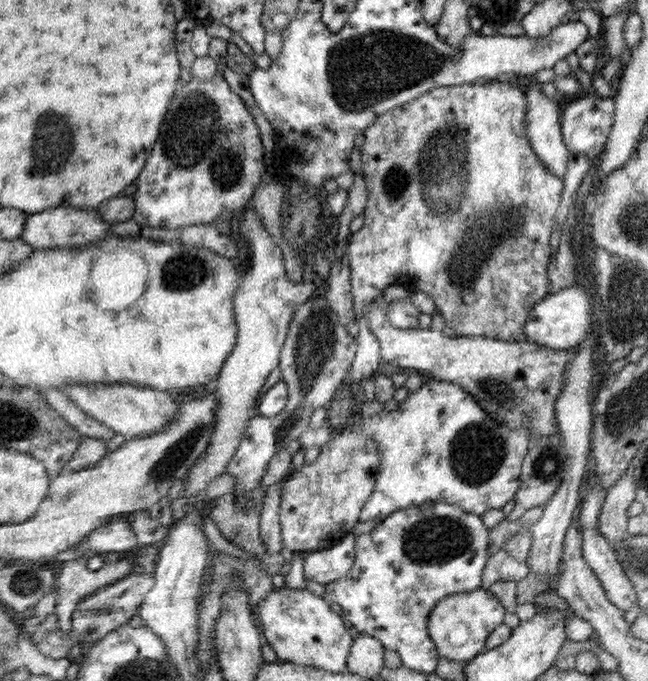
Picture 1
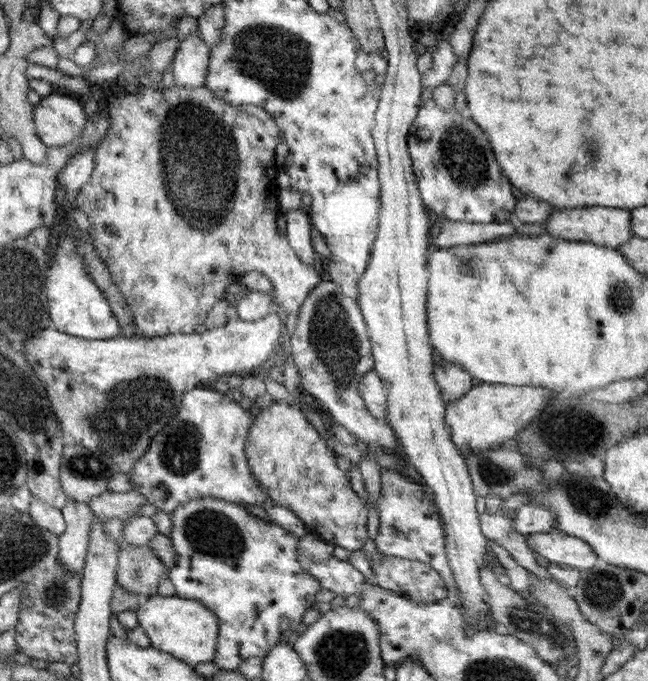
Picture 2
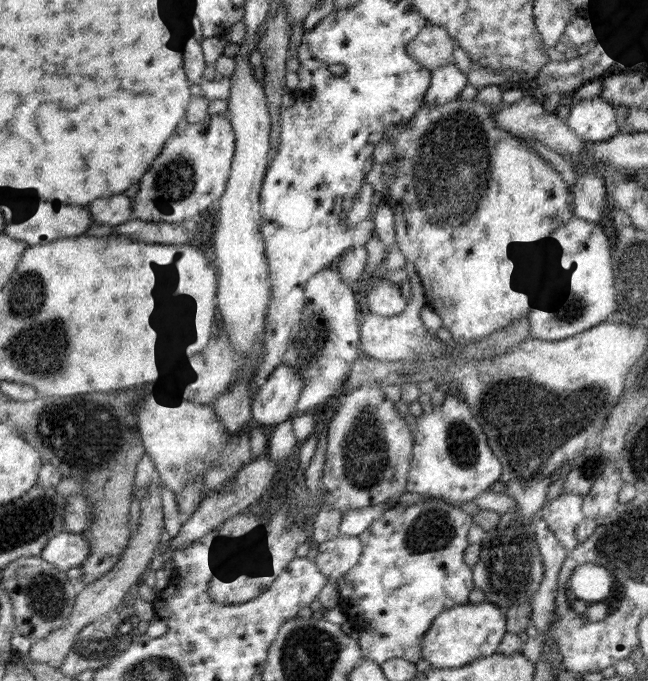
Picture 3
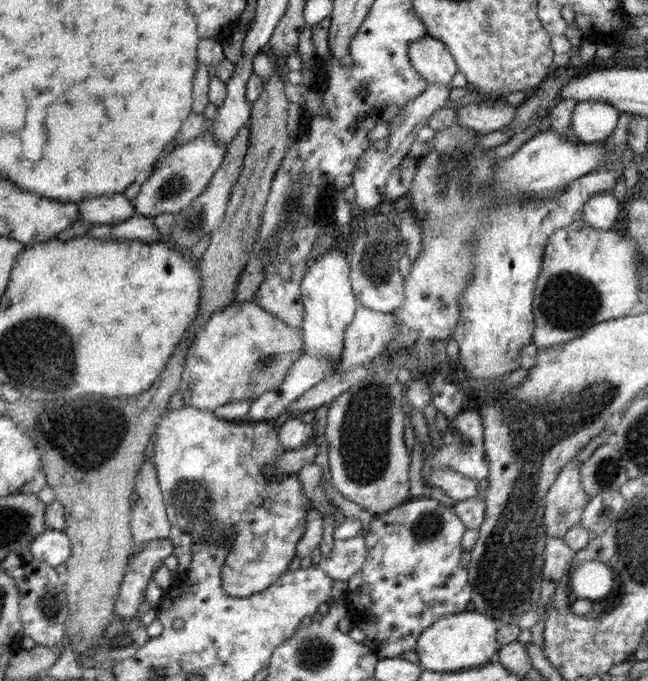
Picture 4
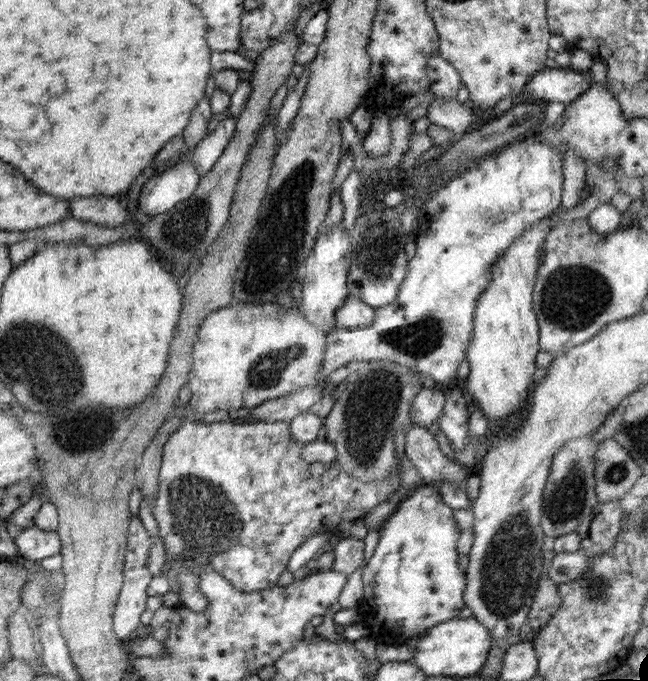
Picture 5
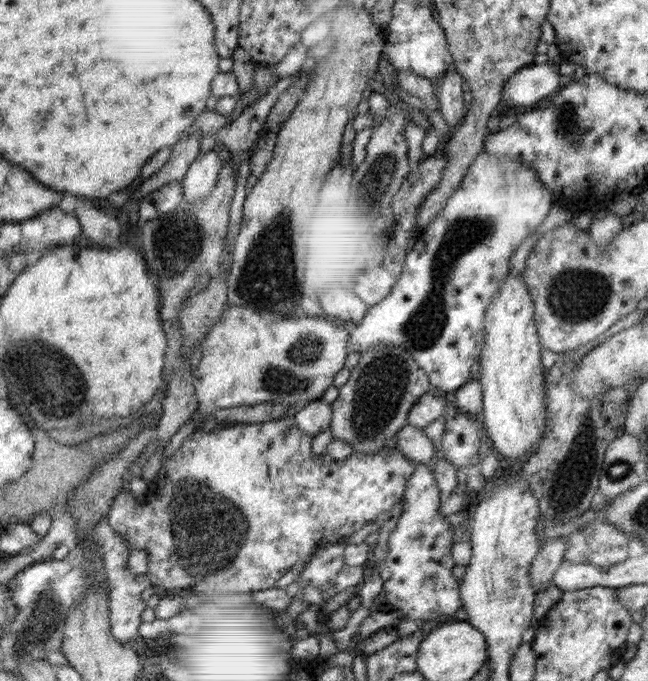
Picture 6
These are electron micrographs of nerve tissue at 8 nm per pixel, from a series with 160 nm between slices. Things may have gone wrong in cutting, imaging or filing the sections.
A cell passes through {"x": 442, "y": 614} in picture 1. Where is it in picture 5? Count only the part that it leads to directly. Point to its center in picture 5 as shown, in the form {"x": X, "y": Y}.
{"x": 458, "y": 648}

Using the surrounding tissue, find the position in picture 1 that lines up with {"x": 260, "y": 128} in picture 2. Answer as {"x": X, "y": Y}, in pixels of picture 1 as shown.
{"x": 386, "y": 136}

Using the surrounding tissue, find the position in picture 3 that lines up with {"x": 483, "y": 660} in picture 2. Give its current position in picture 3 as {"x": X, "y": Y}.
{"x": 164, "y": 660}

